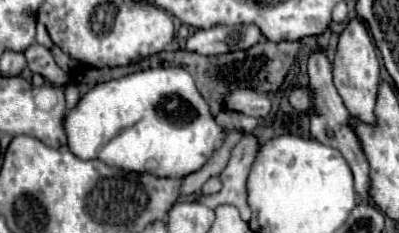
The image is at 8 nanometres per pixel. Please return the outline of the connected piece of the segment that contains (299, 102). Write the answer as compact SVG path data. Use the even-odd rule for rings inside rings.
M295 89L291 95L289 95L289 103L295 107L295 109L301 109L301 111L311 111L311 99L309 99L309 91L307 89Z

